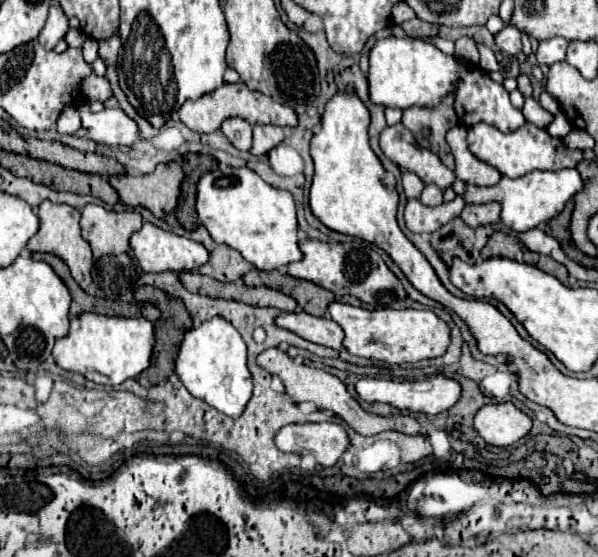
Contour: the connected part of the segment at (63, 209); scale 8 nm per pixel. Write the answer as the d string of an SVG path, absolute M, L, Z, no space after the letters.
M43 201L39 205L39 221L41 227L37 231L37 235L33 235L27 243L27 249L31 253L51 253L57 255L59 259L63 259L67 263L67 267L71 269L71 277L77 281L77 285L81 289L87 289L91 285L91 247L89 243L81 237L81 227L79 227L79 217L81 213L69 205L57 205L51 201Z

